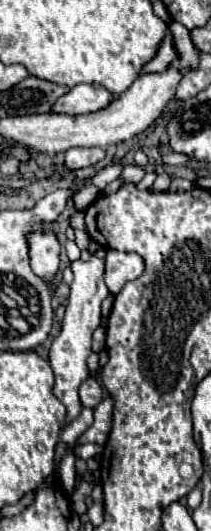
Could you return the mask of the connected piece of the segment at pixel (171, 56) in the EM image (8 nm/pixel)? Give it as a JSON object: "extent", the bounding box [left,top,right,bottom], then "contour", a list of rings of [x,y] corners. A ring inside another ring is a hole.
{"extent":[142,34,178,72],"contour":[[[166,34],[166,38],[164,38],[164,42],[160,44],[156,56],[142,68],[142,72],[162,72],[162,70],[168,68],[168,64],[172,64],[176,58],[178,58],[178,56],[176,56],[176,50],[174,50],[174,46],[172,46],[172,36]]]}

